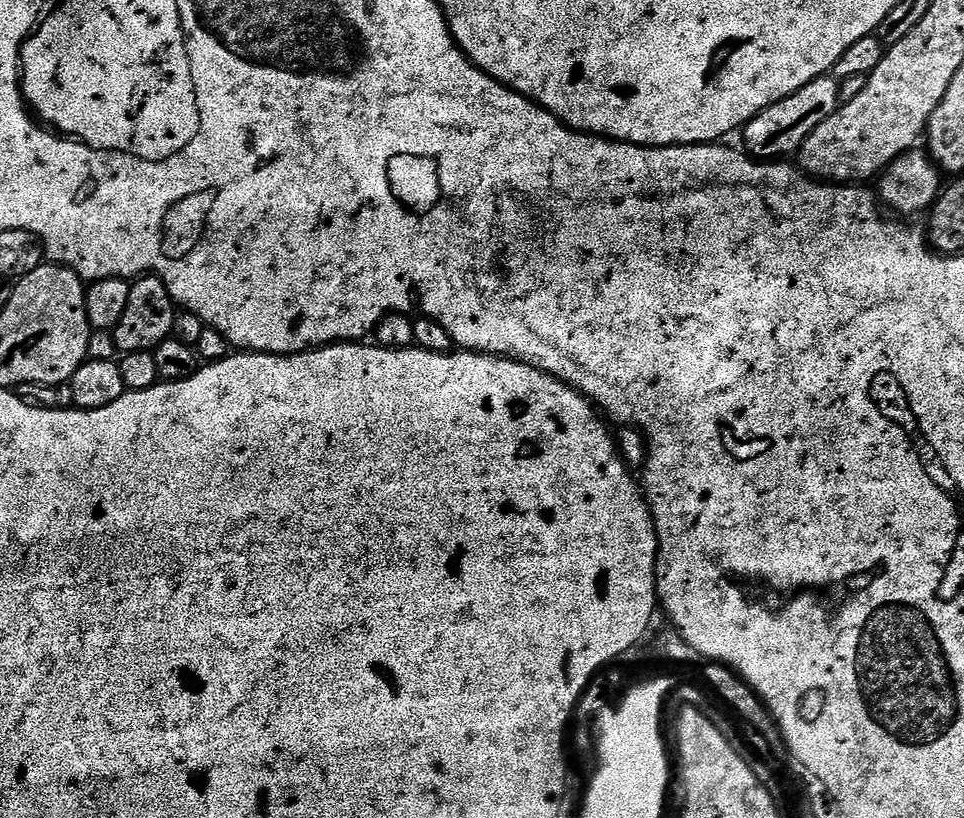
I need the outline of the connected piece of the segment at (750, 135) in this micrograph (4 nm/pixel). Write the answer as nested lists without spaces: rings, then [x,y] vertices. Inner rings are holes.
[[[831,74],[814,78],[806,86],[802,86],[802,90],[798,90],[794,94],[782,98],[782,102],[762,110],[750,123],[744,125],[742,129],[742,135],[744,135],[743,151],[753,160],[761,162],[776,162],[781,158],[788,158],[791,152],[792,155],[799,153],[800,148],[806,142],[806,138],[810,138],[810,134],[814,134],[814,130],[818,126],[822,126],[822,122],[826,122],[826,118],[833,116],[840,107],[840,81]]]

